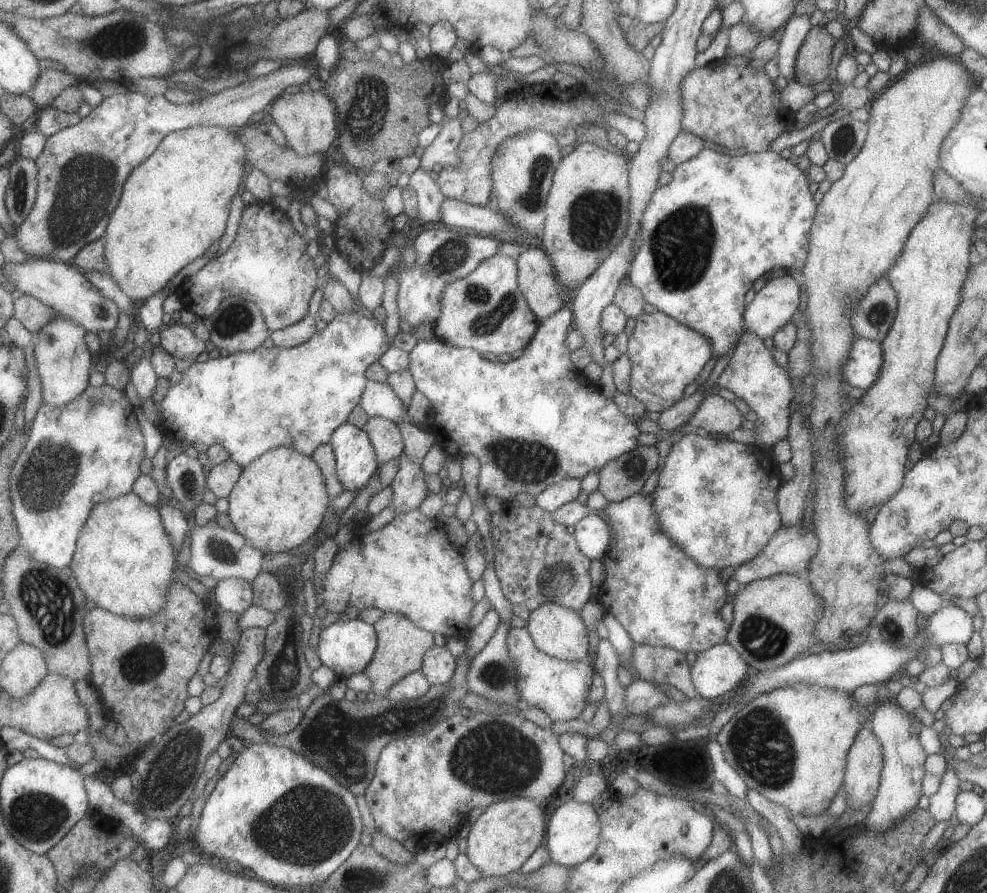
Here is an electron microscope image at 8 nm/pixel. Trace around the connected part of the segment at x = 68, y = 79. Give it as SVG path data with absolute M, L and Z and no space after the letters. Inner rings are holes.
M43 69L29 98L36 104L37 110L50 107L65 88L78 81L76 75L64 72L64 70Z

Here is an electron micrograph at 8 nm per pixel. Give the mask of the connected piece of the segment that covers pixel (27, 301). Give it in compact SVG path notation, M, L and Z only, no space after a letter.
M16 294L13 305L16 320L20 320L26 330L33 334L37 334L56 314L54 309L30 295Z

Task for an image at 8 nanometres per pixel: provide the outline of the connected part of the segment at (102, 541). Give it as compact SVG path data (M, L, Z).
M132 490L120 498L105 500L92 510L78 539L70 568L88 600L105 611L137 623L140 619L154 617L167 604L171 584L177 580L174 556L171 537L164 528L158 508L144 502Z

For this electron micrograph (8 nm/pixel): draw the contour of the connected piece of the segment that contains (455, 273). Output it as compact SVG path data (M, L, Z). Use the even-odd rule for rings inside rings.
M438 221L433 229L427 230L419 234L416 239L411 242L415 246L418 253L416 266L408 268L401 266L398 272L399 291L397 294L397 305L399 308L399 316L414 326L425 324L434 324L435 320L441 316L441 294L444 287L455 280L468 276L484 259L494 256L499 252L499 246L504 240L497 240L494 236L487 235L485 237L469 236L466 232L451 230L450 227Z

